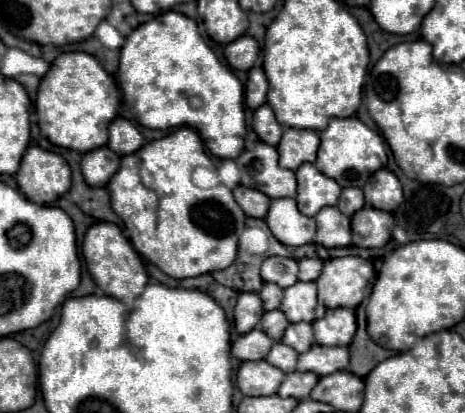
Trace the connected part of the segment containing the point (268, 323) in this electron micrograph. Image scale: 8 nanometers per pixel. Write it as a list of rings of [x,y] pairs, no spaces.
[[[266,311],[264,317],[260,319],[260,329],[264,329],[264,333],[268,333],[268,337],[272,337],[274,341],[280,341],[284,335],[284,329],[288,327],[288,319],[284,317],[282,311]]]

